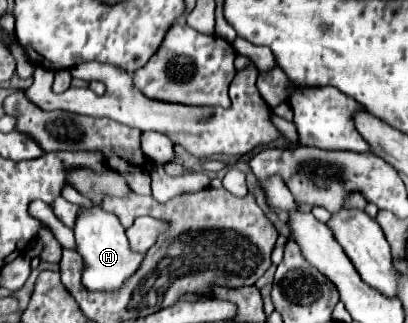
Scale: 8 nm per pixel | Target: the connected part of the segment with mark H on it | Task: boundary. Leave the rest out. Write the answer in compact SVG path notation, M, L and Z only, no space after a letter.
M79 206L77 220L75 220L75 238L77 238L77 250L85 260L85 272L83 272L83 284L89 290L117 290L133 270L143 260L143 254L133 254L129 250L129 240L125 236L125 228L121 226L119 218L111 212L105 212L101 206L83 208Z

